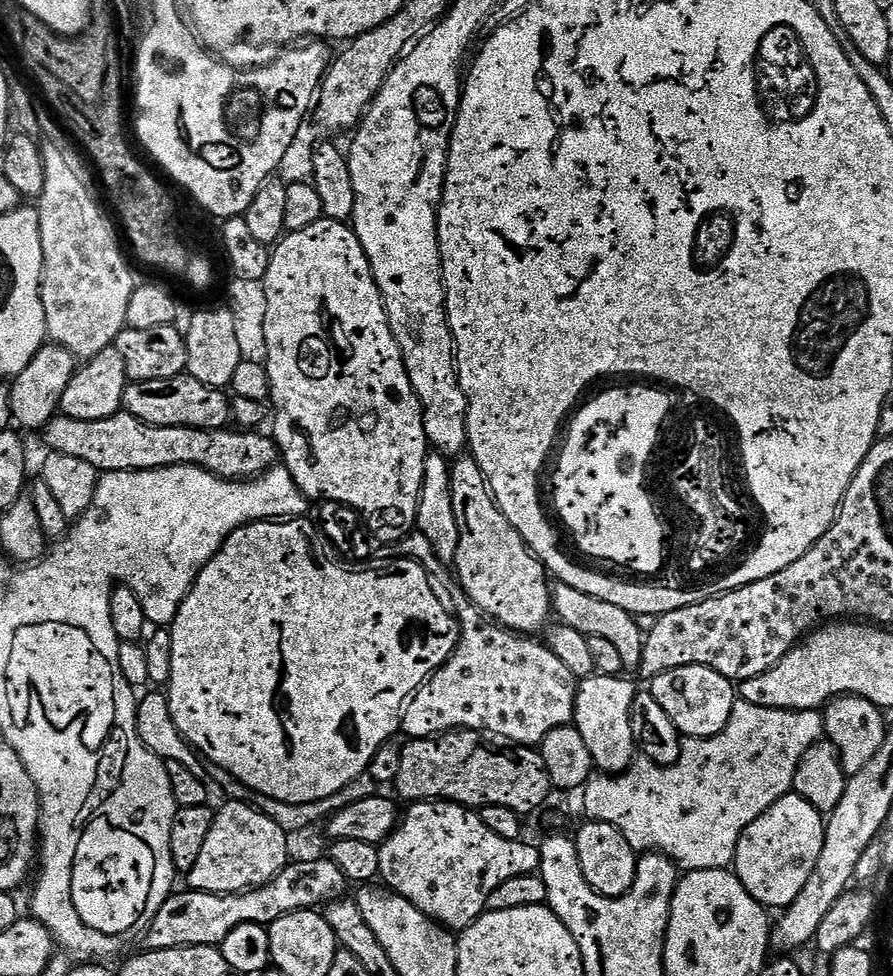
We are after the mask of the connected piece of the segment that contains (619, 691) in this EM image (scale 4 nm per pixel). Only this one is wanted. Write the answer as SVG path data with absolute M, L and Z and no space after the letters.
M590 675L576 685L576 718L574 727L586 746L590 746L592 763L601 773L619 774L632 765L638 749L634 730L630 730L630 710L638 691L623 675Z

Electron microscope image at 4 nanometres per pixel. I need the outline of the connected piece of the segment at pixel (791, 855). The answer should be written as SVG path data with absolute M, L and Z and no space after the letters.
M795 792L779 799L743 831L736 843L732 866L743 888L765 908L782 910L791 905L818 864L825 823L823 813Z

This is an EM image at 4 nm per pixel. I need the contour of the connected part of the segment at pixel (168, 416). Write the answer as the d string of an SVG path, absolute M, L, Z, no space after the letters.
M187 374L158 382L131 381L124 392L123 411L150 426L186 426L202 430L228 428L232 419L229 393L206 386L206 382L198 382L198 378Z

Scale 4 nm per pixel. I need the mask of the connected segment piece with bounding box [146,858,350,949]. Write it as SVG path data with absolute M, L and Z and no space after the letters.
M325 858L316 862L290 862L273 880L261 888L251 888L249 892L219 896L209 892L177 891L166 902L162 902L158 914L154 914L154 922L146 933L147 947L220 946L227 935L243 923L267 926L291 912L319 909L333 900L341 899L347 893L344 892L347 888L350 888L350 884L345 880L342 870L338 870L332 860Z

